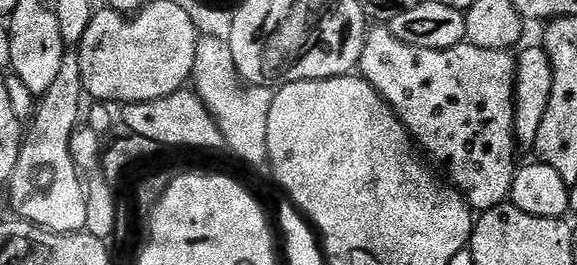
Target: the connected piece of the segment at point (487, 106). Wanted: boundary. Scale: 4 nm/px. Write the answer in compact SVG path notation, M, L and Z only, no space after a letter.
M375 25L368 30L357 71L382 99L390 103L391 110L403 122L412 140L447 170L446 178L462 193L472 212L482 213L508 202L515 180L516 62L511 51L481 49L466 41L449 49L417 49L417 45L397 41L390 26Z

